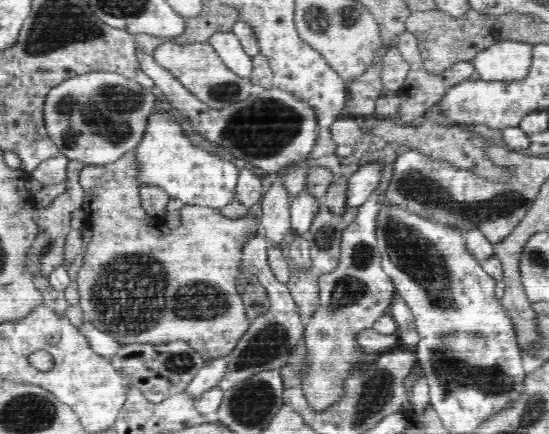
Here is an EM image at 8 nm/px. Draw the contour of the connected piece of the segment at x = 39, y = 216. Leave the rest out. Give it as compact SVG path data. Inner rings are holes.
M69 160L66 170L66 190L56 196L48 207L35 209L33 220L39 228L37 237L31 243L27 251L27 259L24 260L26 271L32 278L33 275L44 276L49 279L54 270L62 268L65 262L65 244L70 230L70 214L76 209L80 209L85 199L85 190L79 183L79 176L84 164L80 161Z

